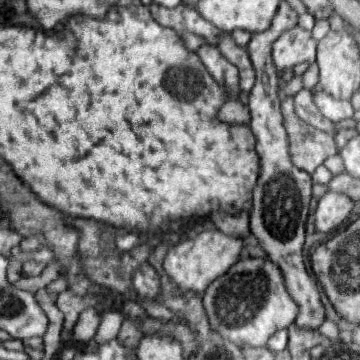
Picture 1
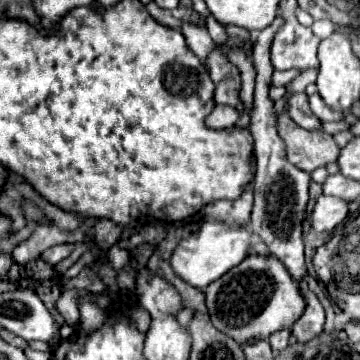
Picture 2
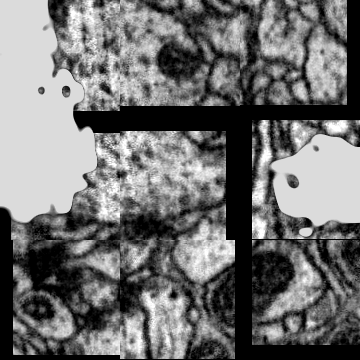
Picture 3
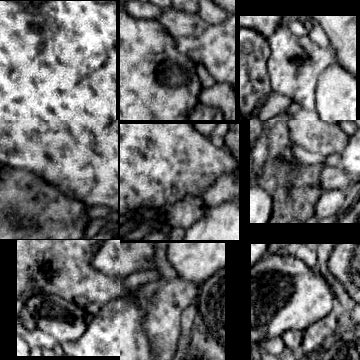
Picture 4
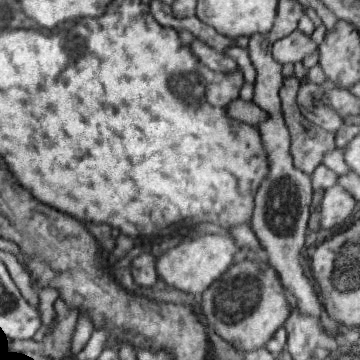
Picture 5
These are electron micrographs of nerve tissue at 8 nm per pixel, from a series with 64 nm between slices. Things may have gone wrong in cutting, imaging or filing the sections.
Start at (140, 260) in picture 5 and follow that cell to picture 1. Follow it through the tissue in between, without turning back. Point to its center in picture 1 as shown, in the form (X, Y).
(146, 278)

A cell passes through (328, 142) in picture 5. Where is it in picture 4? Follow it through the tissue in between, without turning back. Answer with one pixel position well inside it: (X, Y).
(310, 134)

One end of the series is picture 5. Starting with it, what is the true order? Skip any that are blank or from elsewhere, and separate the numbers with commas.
5, 1, 2, 3, 4

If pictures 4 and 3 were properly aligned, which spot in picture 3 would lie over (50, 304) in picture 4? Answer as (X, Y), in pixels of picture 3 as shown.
(46, 304)

